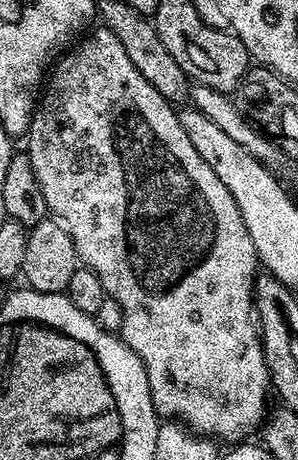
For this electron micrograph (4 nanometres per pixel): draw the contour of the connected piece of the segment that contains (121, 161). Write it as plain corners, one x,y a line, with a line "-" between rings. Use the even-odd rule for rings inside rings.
97,27
52,66
37,108
33,111
33,122
30,123
27,134
27,152
31,167
35,167
35,179
39,179
39,187
43,187
43,199
49,213
62,222
71,235
80,264
95,271
106,294
116,300
122,309
119,336
145,364
147,379
151,383
151,399
158,414
162,418
184,423
192,432
202,437
216,439
218,442
241,443
257,424
258,428
266,420
265,400
269,393
271,397
269,372
261,346
259,326
255,320
253,283
259,273
259,262
255,243
251,243
251,235
247,235
243,215
239,215
239,207
235,207
231,191
223,187
223,182
216,177
215,171
211,171
211,167
207,167
206,161
199,156
199,151
195,151
177,114
178,110
170,101
159,95
159,91
155,91
155,87
151,87
151,83
143,79
143,75
139,75
139,71
135,71
135,63
131,63
127,51
123,51
119,44
119,39
115,39
109,29

